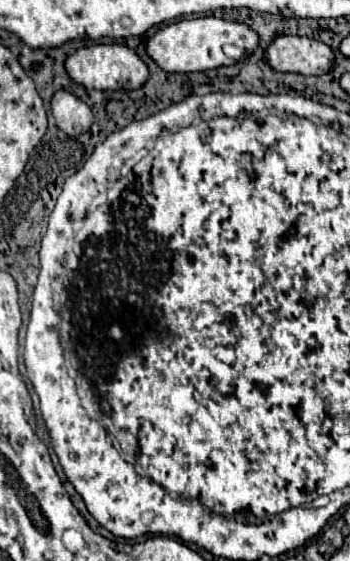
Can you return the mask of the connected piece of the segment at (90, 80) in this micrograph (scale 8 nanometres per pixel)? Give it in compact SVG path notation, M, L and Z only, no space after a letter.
M93 44L83 46L67 56L65 70L73 78L73 82L83 84L85 88L97 88L97 90L135 90L141 88L147 80L147 66L145 62L127 46L119 44Z

